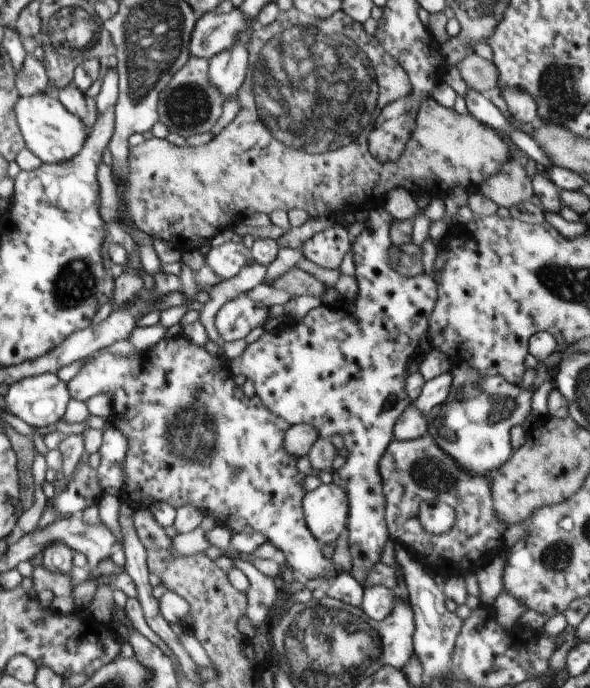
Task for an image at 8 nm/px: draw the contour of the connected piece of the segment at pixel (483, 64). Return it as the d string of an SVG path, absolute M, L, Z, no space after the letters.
M475 53L466 56L457 64L457 69L469 89L486 95L488 91L498 88L500 80L496 65Z

